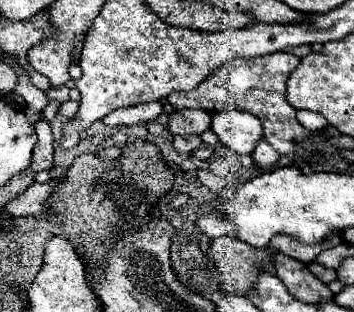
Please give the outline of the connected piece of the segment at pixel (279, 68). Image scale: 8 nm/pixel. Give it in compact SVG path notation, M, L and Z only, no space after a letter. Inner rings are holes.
M278 51L261 57L252 57L252 59L234 59L232 63L226 63L224 67L218 67L210 77L206 77L196 89L192 91L176 91L168 95L168 103L174 109L204 109L208 113L214 111L226 111L226 109L240 109L240 111L248 111L252 115L256 115L262 121L264 127L264 139L280 153L296 153L296 143L306 139L306 137L316 137L320 139L322 133L310 133L306 131L298 121L296 121L296 109L290 107L286 103L286 79L292 73L292 69L300 63L298 57L288 55L286 51ZM260 73L268 75L268 81L260 83L260 89L254 89L252 85L258 85L258 81L250 81L256 79Z

